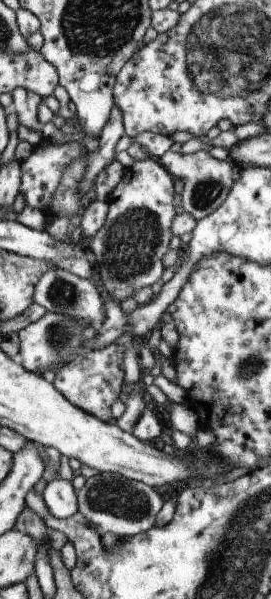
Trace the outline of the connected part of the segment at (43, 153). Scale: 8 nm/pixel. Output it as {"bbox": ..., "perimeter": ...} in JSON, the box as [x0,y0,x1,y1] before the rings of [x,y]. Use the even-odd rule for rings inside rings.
{"bbox":[19,139,83,211],"perimeter":[[[78,139],[69,141],[65,145],[53,145],[53,143],[43,140],[33,148],[31,155],[27,159],[20,162],[21,181],[19,194],[23,196],[27,207],[38,209],[39,211],[47,210],[49,201],[53,199],[53,193],[57,191],[57,187],[61,183],[61,177],[63,177],[65,167],[73,159],[77,159],[81,155],[81,147],[83,145]]]}

